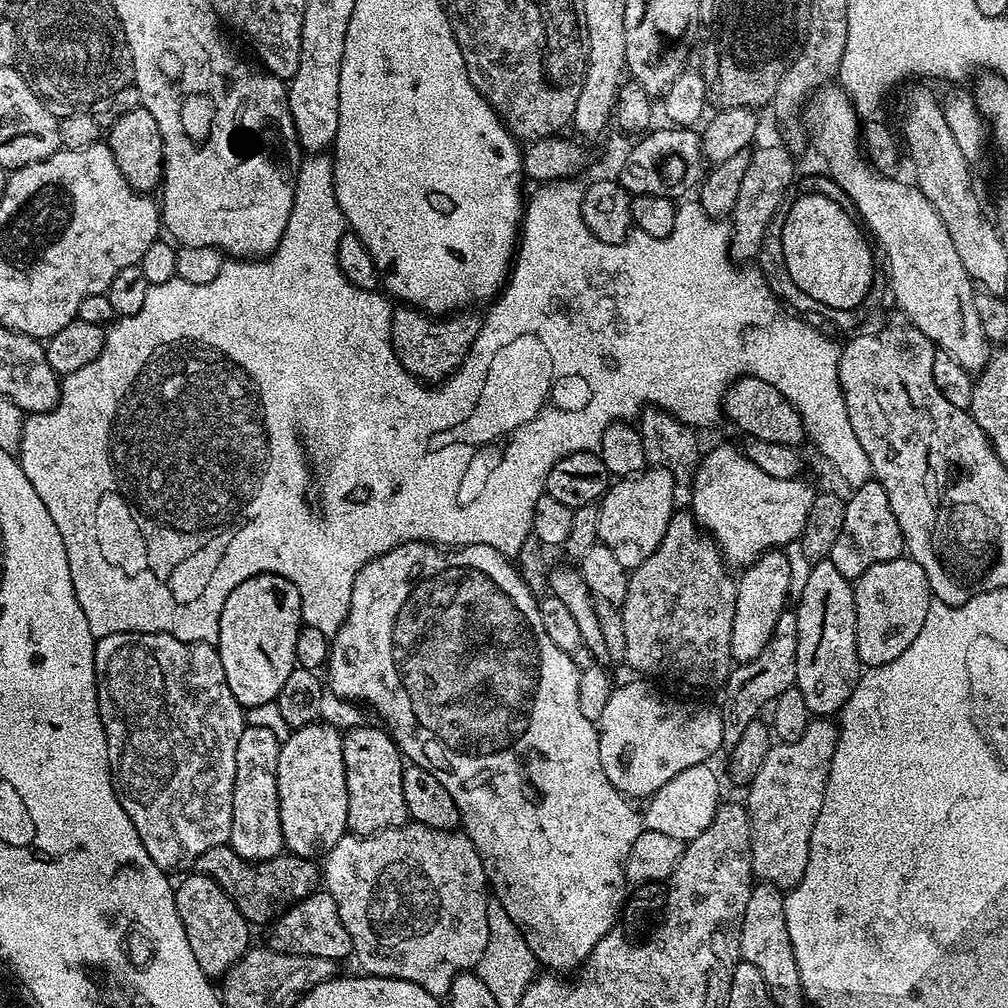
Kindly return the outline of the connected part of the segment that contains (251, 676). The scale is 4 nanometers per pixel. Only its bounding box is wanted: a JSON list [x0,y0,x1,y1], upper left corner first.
[218,572,301,710]

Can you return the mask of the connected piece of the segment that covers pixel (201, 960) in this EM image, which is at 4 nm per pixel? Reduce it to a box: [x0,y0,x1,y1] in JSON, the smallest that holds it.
[174,875,250,978]

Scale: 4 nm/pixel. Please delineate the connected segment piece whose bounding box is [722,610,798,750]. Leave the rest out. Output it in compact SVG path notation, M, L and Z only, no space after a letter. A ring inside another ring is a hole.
M786 610L778 618L778 626L774 626L774 634L770 638L770 642L766 642L766 650L762 650L762 654L758 654L758 658L733 667L727 684L723 685L724 729L722 730L722 738L725 749L730 750L734 747L738 738L742 738L742 730L746 730L746 726L750 726L750 722L757 719L762 702L769 701L770 698L778 699L786 689L795 685L797 654L798 618L795 611Z

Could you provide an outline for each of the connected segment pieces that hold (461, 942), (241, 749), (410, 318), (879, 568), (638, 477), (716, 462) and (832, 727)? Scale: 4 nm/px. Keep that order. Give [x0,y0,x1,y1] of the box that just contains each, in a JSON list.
[[322,822,490,998],[228,724,285,860],[390,306,482,382],[854,555,934,669],[599,466,678,570],[690,444,817,570],[746,718,838,890]]

